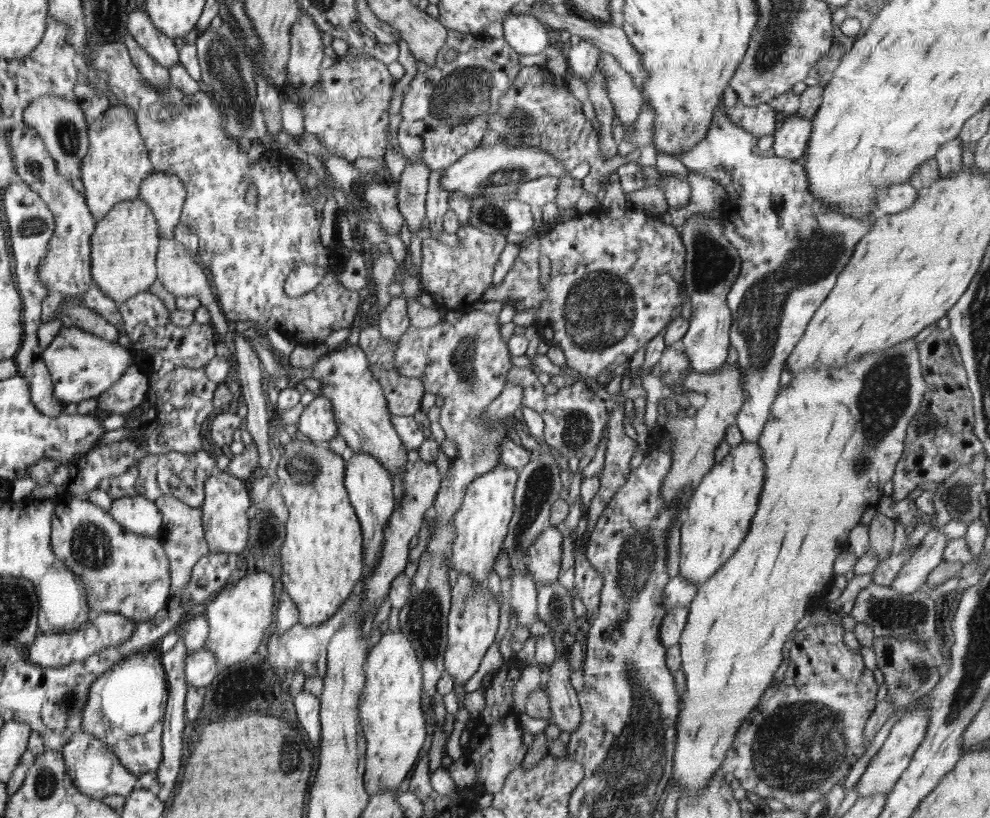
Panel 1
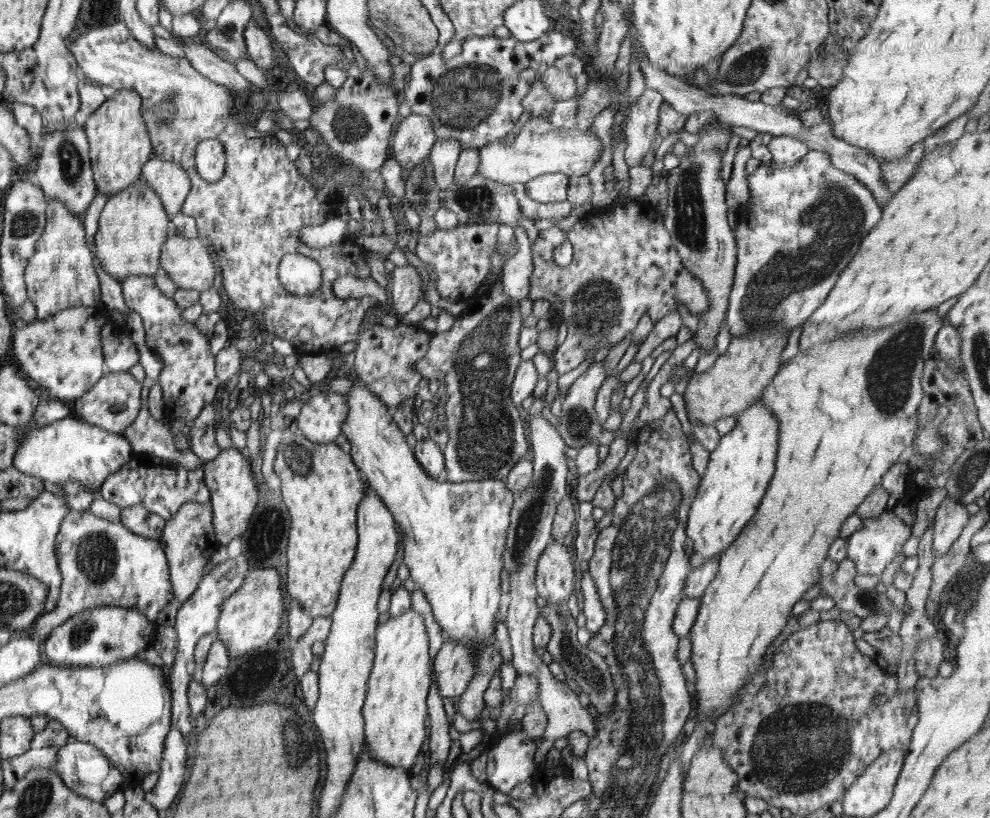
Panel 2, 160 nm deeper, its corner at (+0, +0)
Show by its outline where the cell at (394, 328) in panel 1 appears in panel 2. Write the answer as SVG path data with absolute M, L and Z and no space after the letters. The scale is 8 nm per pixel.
M408 263L406 266L395 267L389 273L389 279L389 302L394 304L394 307L392 305L392 310L388 312L394 314L398 322L401 322L403 316L416 306L420 298L422 277L418 269Z

